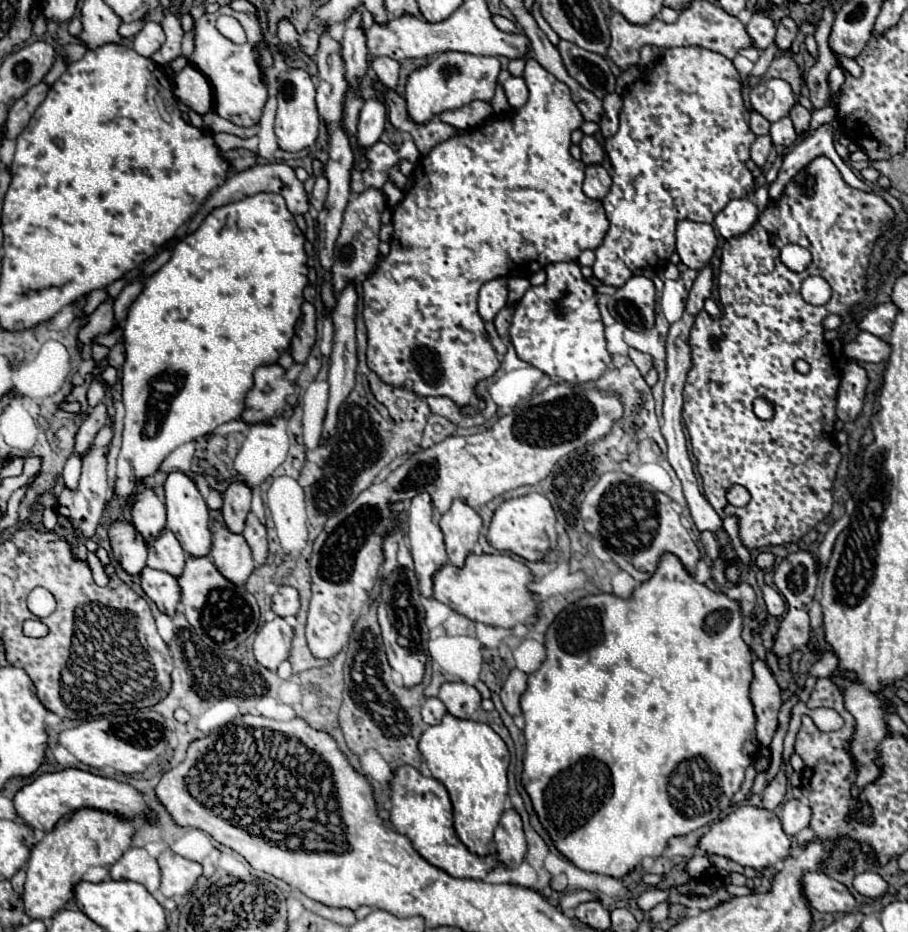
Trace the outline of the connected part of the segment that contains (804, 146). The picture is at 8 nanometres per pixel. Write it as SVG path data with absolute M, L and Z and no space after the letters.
M834 121L834 123L830 123L830 125L818 127L812 135L802 137L802 139L786 153L786 157L784 157L784 161L782 161L782 167L780 167L780 171L778 171L778 179L776 179L776 183L772 183L772 187L770 187L770 199L776 201L776 199L782 195L786 183L788 183L798 171L802 171L810 161L814 161L814 159L820 157L820 155L828 157L828 159L836 165L836 169L842 173L842 179L846 181L846 185L850 185L852 189L862 189L862 191L866 191L866 193L874 193L872 187L866 185L866 181L858 179L858 177L854 175L854 171L852 171L852 169L842 161L842 157L836 153L834 145L832 145L832 131L840 131L840 123L838 123L838 121Z

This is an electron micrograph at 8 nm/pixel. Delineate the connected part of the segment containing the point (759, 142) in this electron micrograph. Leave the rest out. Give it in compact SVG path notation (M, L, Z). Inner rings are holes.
M760 135L760 137L756 137L756 141L754 141L752 147L750 147L752 161L754 161L758 167L764 167L770 149L772 149L772 139L770 139L768 135Z

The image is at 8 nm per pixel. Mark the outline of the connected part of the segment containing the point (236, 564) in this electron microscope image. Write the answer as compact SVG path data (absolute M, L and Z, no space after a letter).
M212 523L212 563L234 585L244 585L246 577L254 571L254 559L250 547L242 535L230 533L224 523Z

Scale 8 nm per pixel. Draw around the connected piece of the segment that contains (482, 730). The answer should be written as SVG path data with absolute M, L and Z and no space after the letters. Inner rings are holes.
M444 715L438 725L428 727L418 743L432 777L444 783L454 807L454 829L458 839L474 855L488 855L492 851L494 829L504 813L504 801L508 791L508 763L510 753L506 743L486 723L464 721L452 715Z

